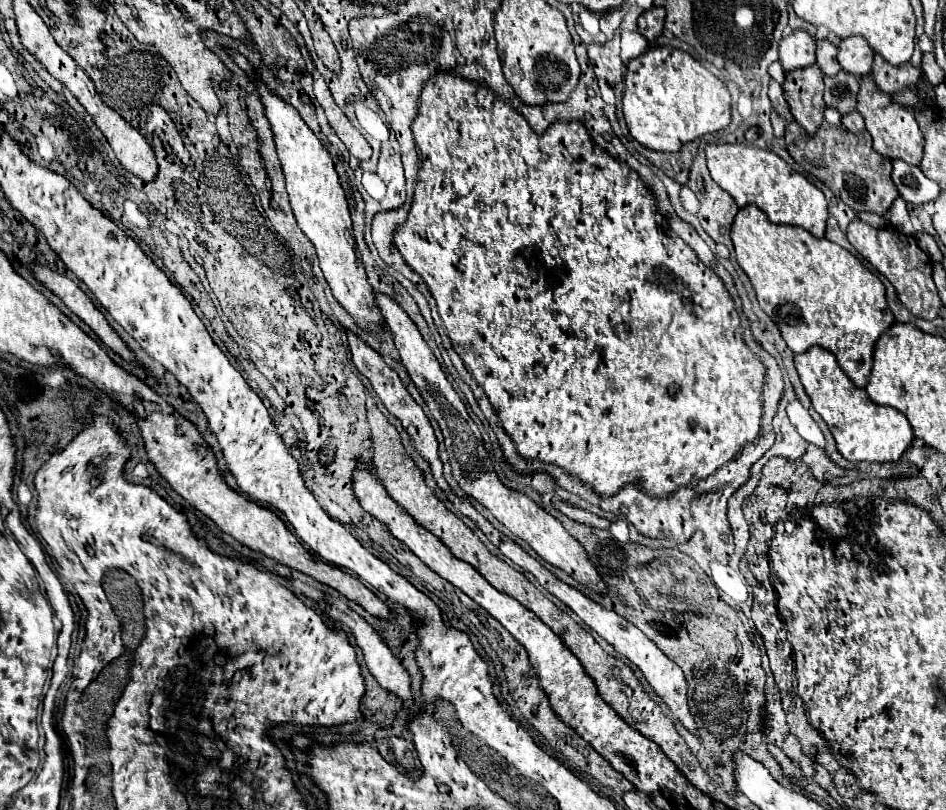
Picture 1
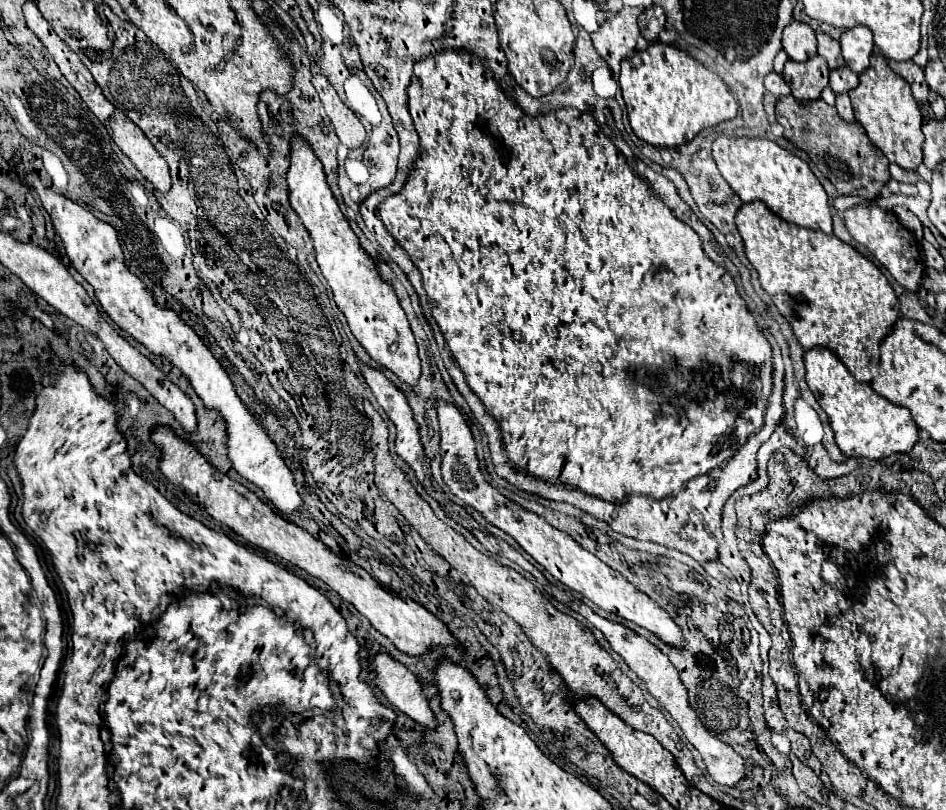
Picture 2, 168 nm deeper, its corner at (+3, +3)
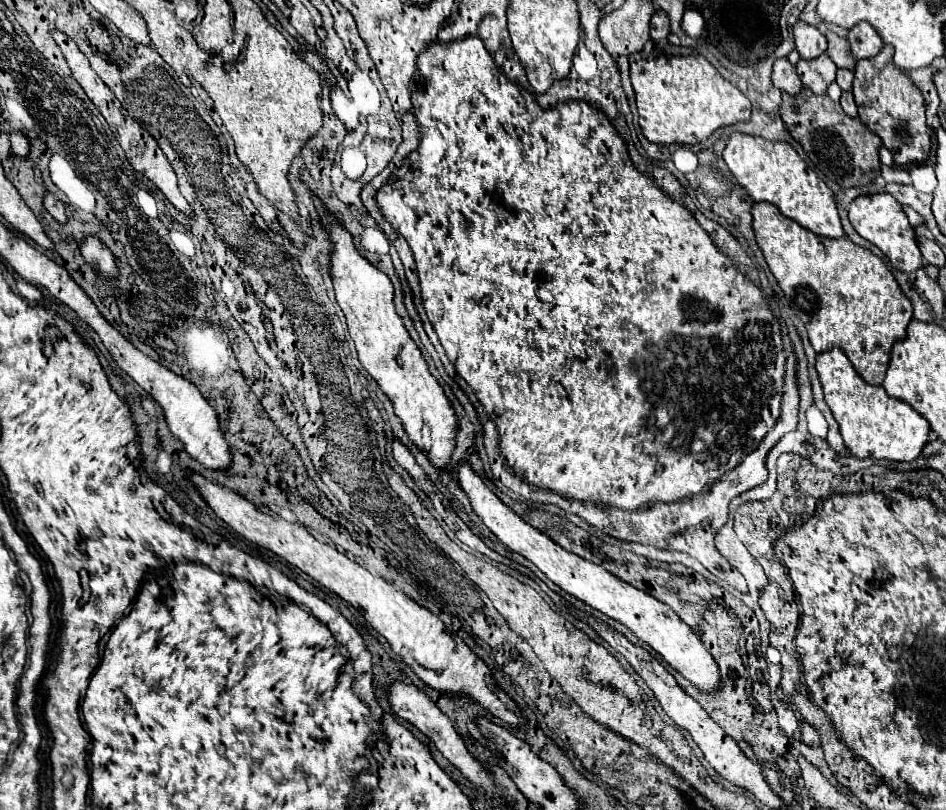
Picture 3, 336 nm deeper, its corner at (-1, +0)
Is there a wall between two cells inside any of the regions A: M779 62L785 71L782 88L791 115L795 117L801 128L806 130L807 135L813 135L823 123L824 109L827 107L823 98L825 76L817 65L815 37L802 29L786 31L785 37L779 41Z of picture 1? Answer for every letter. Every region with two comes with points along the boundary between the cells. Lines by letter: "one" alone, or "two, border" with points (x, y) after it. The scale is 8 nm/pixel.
A: two, border (816, 64), (808, 64), (785, 72)

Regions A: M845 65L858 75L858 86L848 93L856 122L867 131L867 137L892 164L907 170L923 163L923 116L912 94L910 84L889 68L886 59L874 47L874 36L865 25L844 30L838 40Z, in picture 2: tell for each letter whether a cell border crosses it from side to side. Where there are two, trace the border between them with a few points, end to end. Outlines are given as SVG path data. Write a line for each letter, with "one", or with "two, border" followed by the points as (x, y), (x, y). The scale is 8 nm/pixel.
A: two, border (875, 50), (870, 55), (868, 65), (858, 75)

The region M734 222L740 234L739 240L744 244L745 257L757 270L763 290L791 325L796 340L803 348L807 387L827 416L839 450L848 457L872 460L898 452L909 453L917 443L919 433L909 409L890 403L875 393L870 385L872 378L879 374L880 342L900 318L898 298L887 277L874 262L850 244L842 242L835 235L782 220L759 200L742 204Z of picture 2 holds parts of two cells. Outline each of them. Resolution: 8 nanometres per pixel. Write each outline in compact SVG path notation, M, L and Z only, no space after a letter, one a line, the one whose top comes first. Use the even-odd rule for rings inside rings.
M759 200L744 203L734 219L739 240L744 244L745 257L757 270L763 290L777 306L781 316L791 325L803 351L820 346L834 352L858 382L870 383L879 374L879 345L898 318L899 302L893 287L881 270L835 235L802 228L773 214Z
M816 346L804 351L803 365L807 387L827 416L835 443L845 456L880 460L912 450L918 441L919 428L909 409L882 398L872 390L870 383L858 382L828 348Z

